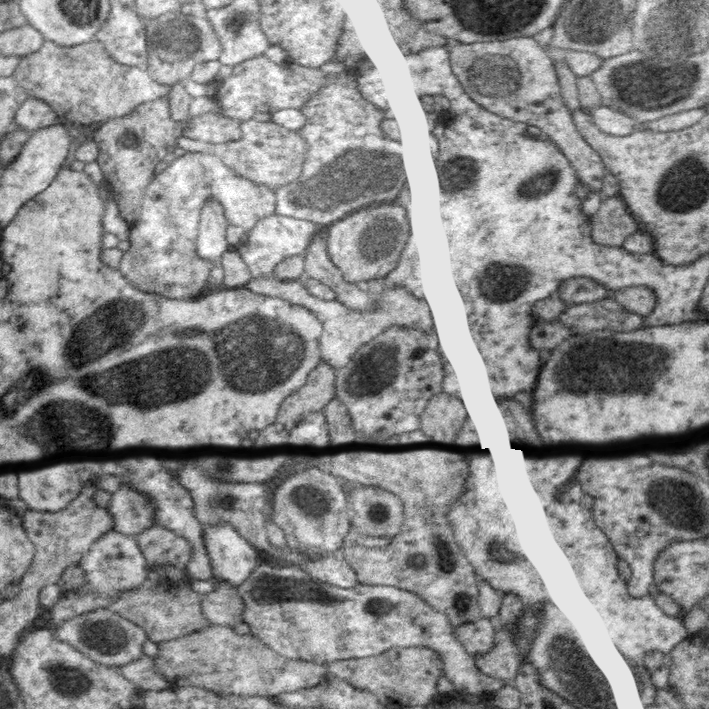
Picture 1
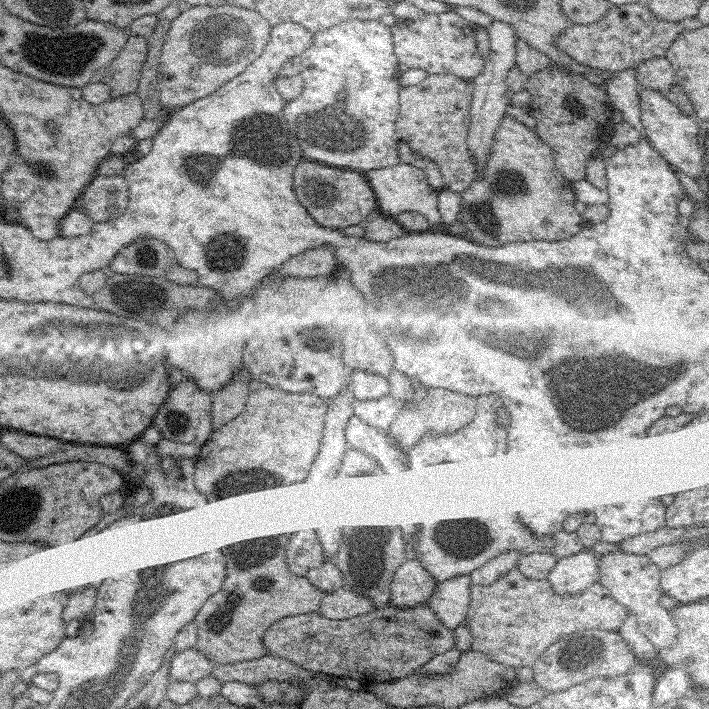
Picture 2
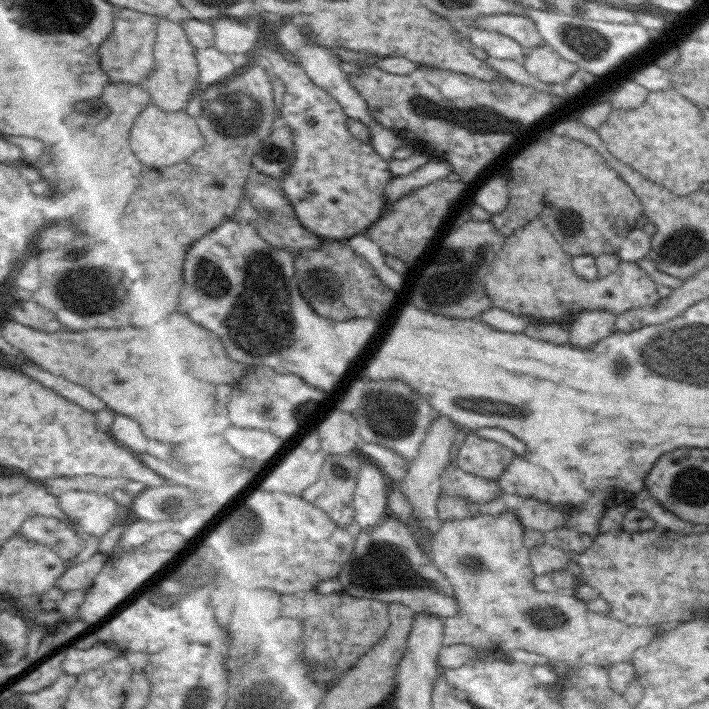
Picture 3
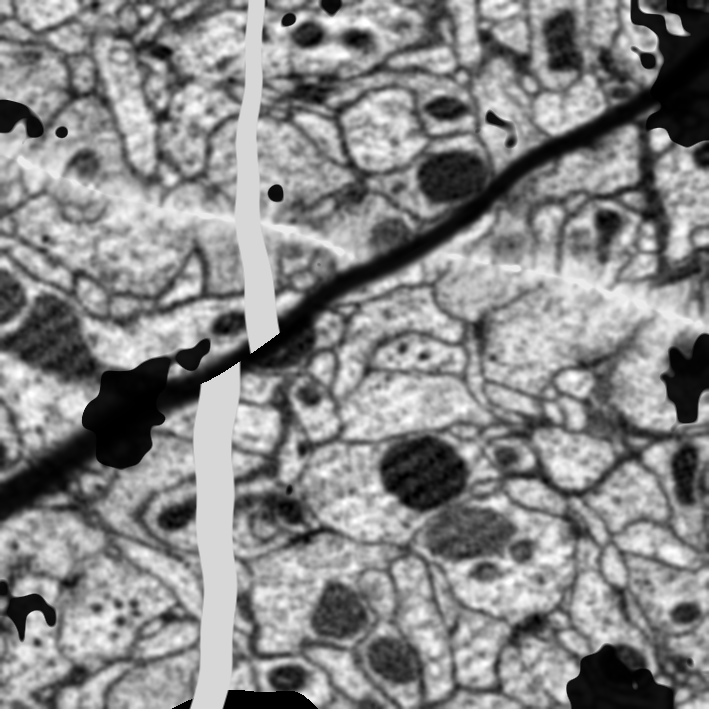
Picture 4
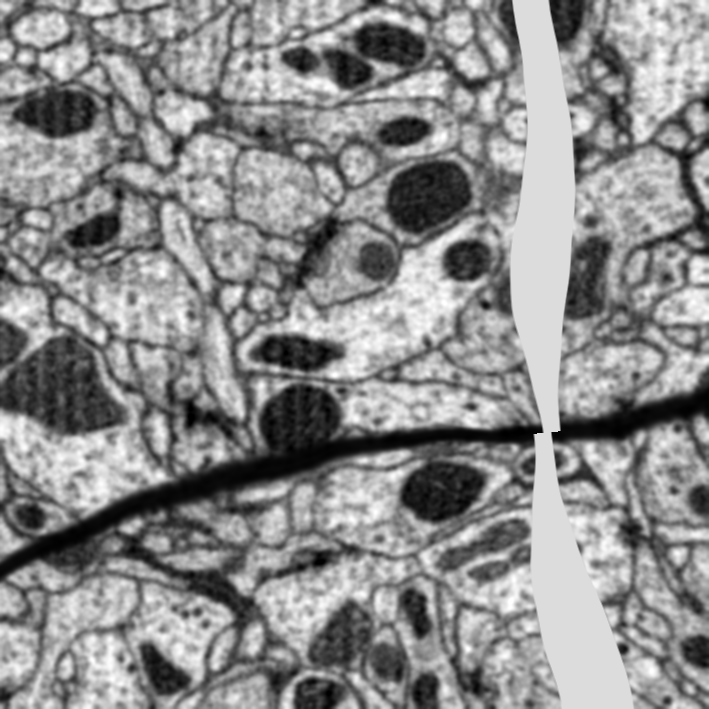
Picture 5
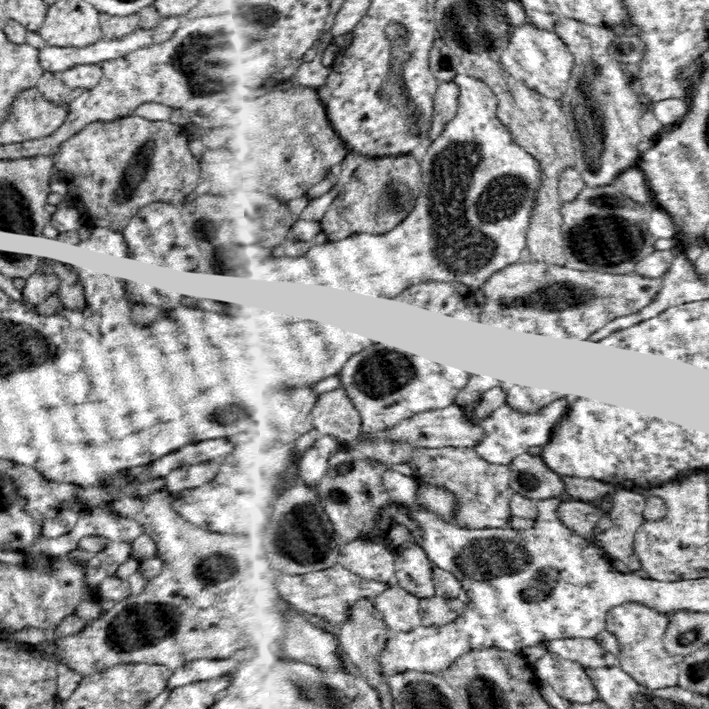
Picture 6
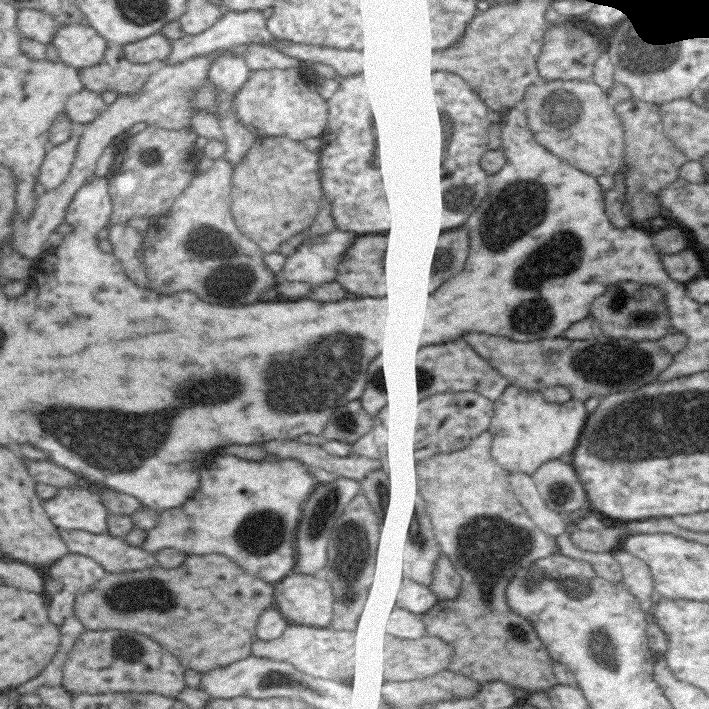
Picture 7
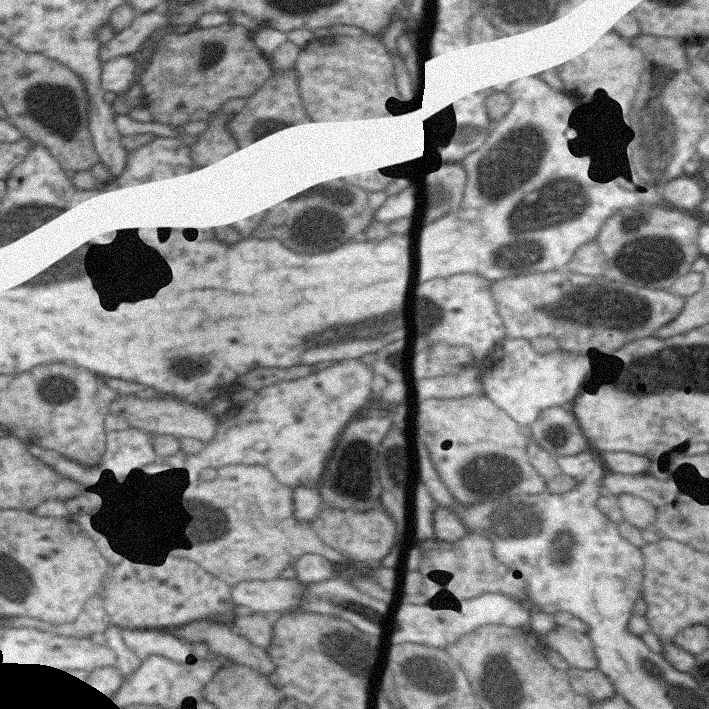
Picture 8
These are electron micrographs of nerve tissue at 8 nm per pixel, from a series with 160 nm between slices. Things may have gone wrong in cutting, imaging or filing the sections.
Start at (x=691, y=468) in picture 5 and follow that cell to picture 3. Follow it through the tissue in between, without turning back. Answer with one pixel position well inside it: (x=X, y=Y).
(x=52, y=532)

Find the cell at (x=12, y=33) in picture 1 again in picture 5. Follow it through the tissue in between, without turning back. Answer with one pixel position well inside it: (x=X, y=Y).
(x=65, y=62)

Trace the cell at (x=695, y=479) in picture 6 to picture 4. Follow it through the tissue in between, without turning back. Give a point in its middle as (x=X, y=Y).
(x=659, y=542)

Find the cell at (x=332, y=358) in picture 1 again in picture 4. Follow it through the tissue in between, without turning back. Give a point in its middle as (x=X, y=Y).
(x=410, y=310)

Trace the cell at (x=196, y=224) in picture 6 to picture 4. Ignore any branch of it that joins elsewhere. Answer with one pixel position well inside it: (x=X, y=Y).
(x=231, y=252)

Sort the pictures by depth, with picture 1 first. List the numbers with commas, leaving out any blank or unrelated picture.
1, 2, 7, 8, 6, 3, 4, 5

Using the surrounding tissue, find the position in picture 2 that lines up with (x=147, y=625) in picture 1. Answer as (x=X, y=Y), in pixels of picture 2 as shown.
(x=540, y=646)

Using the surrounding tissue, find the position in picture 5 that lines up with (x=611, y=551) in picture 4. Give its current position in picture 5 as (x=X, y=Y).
(x=660, y=537)

